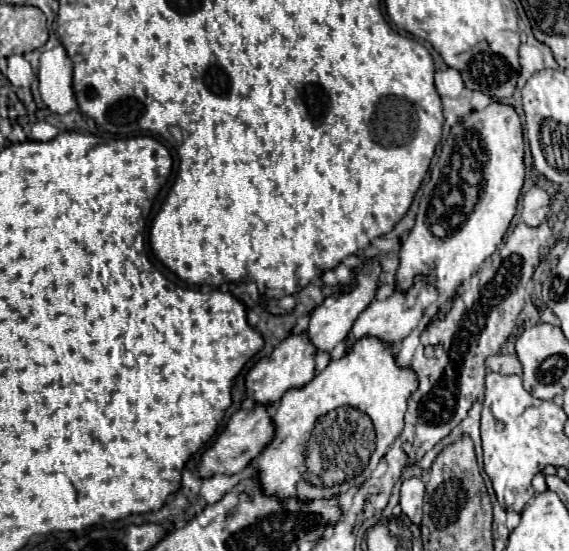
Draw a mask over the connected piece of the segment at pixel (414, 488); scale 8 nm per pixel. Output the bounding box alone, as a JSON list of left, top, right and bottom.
[400,478,424,524]

